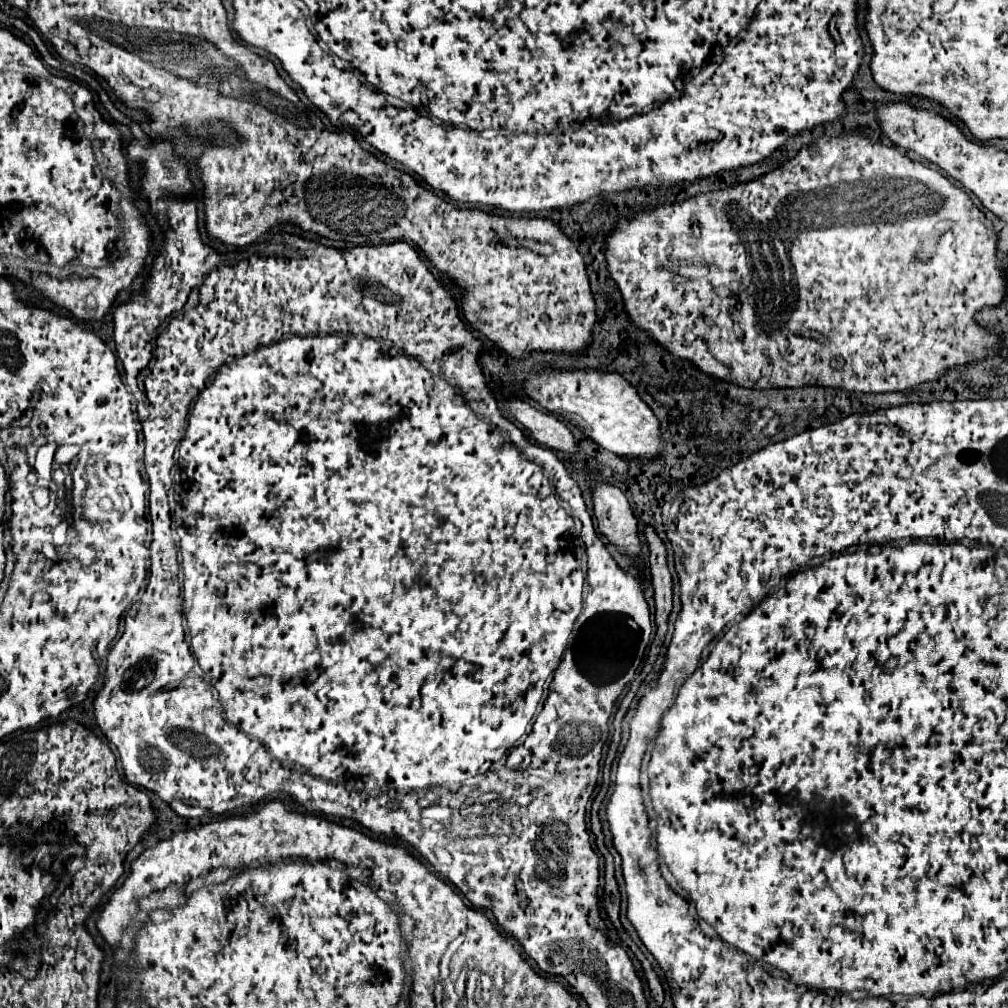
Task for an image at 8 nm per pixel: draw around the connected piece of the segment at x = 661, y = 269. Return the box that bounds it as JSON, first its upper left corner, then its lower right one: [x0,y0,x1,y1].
[606,137,1006,393]

